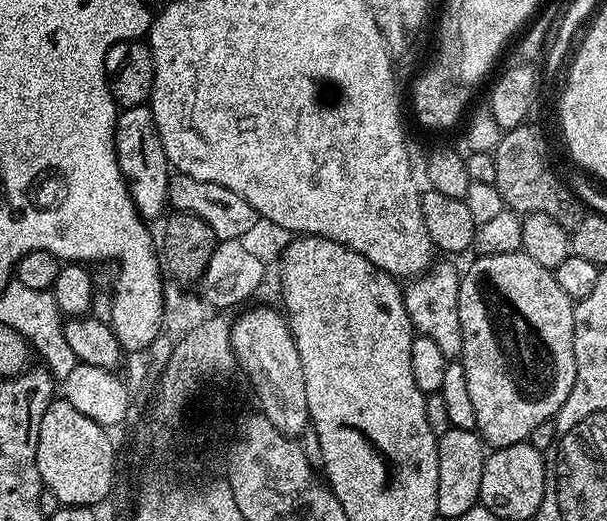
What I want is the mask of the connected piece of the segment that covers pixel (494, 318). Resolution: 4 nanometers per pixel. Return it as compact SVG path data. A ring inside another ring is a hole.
M522 250L498 255L477 255L461 275L459 325L463 345L459 361L467 373L467 390L475 408L476 432L490 448L524 443L531 429L553 419L575 385L573 348L574 300L559 286L556 274L531 261Z

